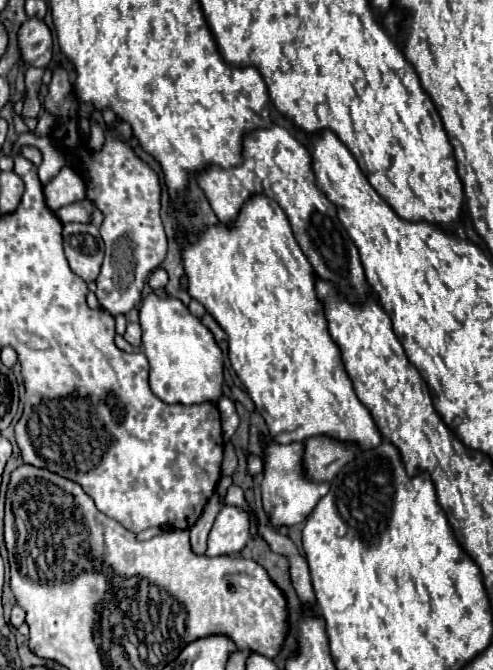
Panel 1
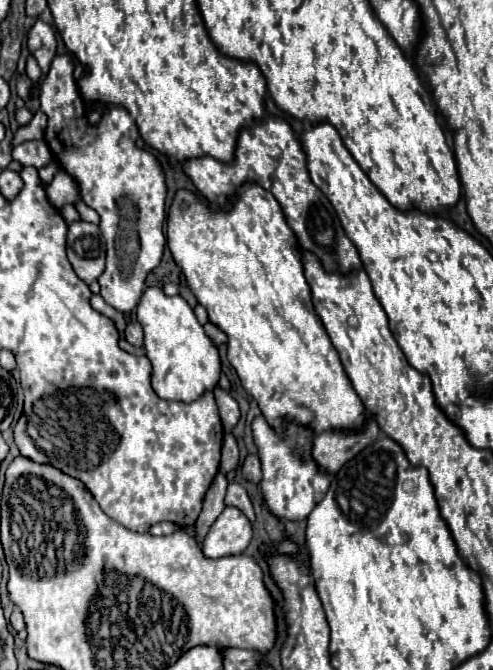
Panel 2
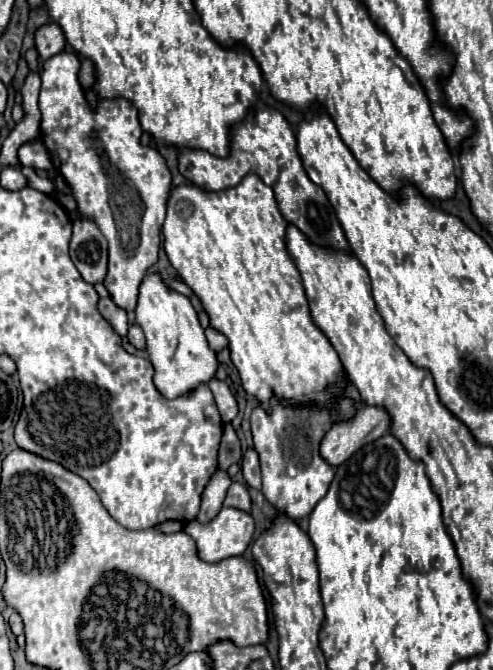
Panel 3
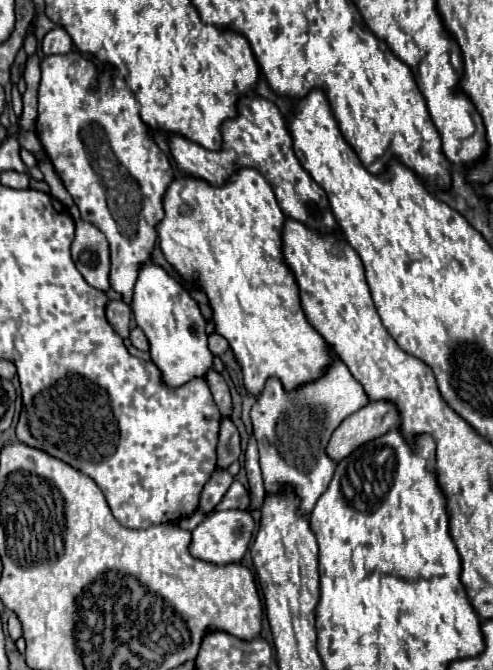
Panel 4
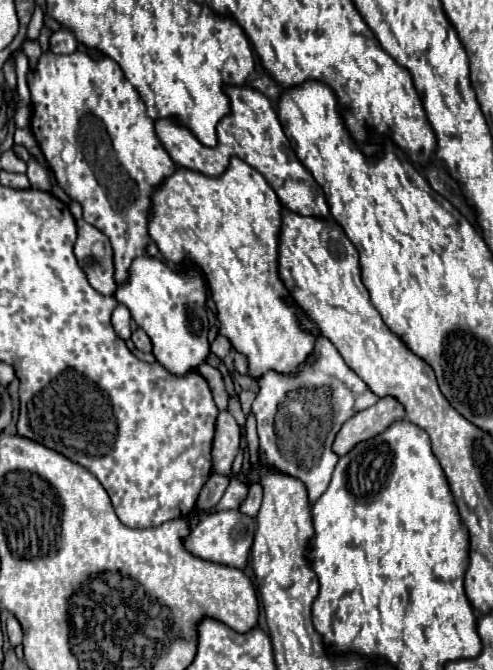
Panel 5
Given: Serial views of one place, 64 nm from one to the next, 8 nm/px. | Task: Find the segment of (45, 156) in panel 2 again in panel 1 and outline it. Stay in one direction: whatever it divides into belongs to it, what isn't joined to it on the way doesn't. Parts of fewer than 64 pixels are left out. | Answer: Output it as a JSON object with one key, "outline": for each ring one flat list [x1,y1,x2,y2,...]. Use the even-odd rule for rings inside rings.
{"outline":[[22,146,18,154,26,160,30,160,34,166,40,166,40,162,42,162,42,152,36,146]]}

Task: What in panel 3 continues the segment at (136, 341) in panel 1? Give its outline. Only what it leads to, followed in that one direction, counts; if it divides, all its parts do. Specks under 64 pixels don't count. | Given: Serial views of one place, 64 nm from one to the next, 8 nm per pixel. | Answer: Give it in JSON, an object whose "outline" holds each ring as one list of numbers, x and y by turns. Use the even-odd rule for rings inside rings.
{"outline":[[138,324,130,326,130,330,128,330,128,340,130,340,130,344,132,344,132,346,136,346,136,348,140,348,140,350,144,350,144,348,146,348,144,332,142,332,142,328,140,328]]}

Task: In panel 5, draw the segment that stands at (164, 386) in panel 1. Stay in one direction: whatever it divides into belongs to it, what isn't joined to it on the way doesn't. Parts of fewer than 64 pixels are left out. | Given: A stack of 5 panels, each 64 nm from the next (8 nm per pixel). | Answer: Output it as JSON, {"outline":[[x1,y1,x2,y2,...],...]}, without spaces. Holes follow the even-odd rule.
{"outline":[[138,256,132,260,128,280,118,286,116,294,120,304,130,310,132,320,150,336,156,360,178,376,192,372,210,352,208,344,208,318,206,318,206,284,196,268,170,268,154,256]]}

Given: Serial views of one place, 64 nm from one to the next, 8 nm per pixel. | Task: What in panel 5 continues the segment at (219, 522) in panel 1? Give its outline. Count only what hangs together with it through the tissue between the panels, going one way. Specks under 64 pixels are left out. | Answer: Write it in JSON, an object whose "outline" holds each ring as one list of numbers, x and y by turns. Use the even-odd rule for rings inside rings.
{"outline":[[220,510,220,512,198,512,198,522,194,530,184,538,184,548,194,556,210,562,218,562,224,566,246,570,248,554,252,548,256,524,252,518,242,516,238,510]]}

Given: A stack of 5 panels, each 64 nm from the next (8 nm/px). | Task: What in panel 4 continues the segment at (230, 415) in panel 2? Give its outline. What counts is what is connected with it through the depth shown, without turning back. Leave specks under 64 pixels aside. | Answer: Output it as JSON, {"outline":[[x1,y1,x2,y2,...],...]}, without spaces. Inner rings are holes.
{"outline":[[208,370,204,378,212,390,216,406,220,408,220,414,230,416,232,414,232,402,230,402,230,390,228,390,228,384,224,382,224,378,216,370]]}

